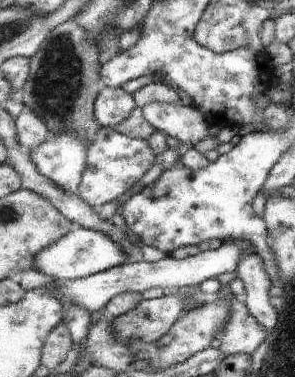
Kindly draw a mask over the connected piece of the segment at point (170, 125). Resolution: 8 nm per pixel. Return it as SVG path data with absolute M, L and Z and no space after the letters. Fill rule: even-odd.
M153 102L141 108L145 120L165 136L176 138L192 147L207 138L209 121L199 109L181 105L179 102Z

